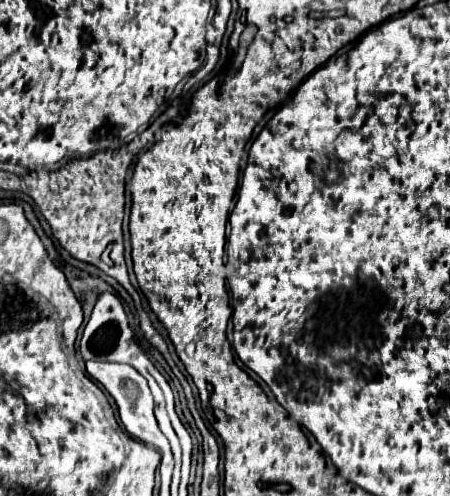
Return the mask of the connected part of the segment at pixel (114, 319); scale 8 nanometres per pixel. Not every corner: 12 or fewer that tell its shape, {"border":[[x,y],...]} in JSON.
{"border":[[117,294],[99,295],[81,337],[83,359],[151,363]]}

